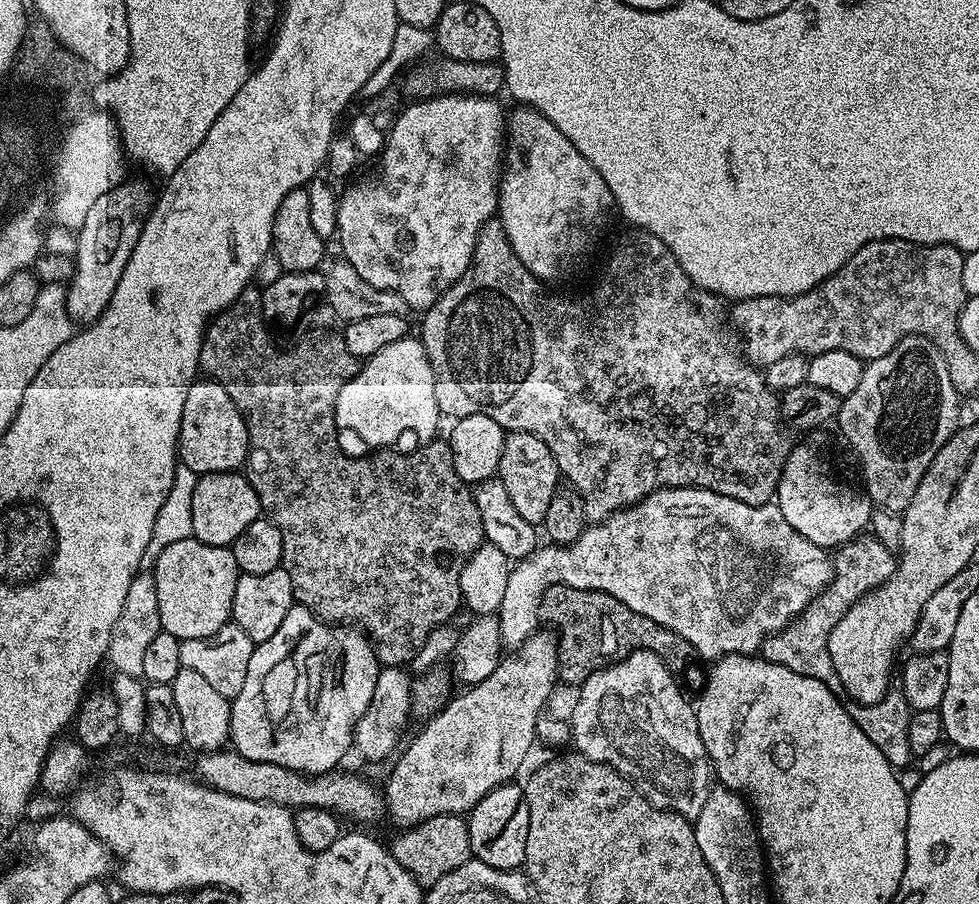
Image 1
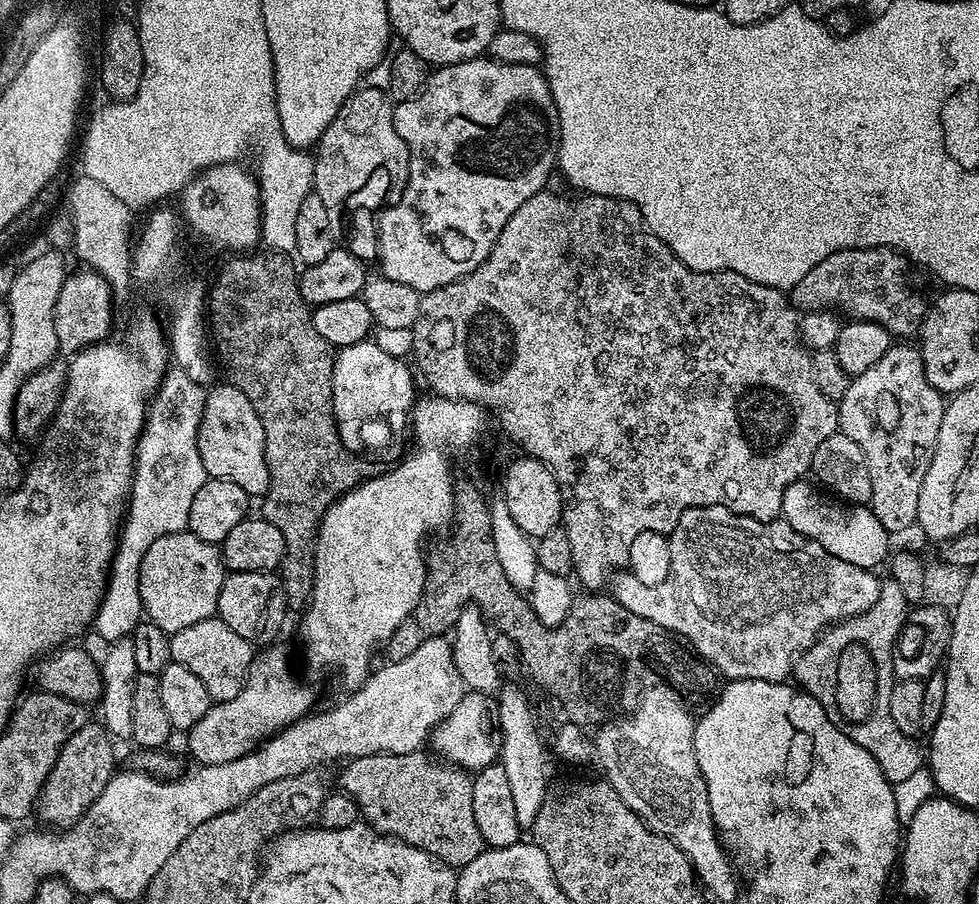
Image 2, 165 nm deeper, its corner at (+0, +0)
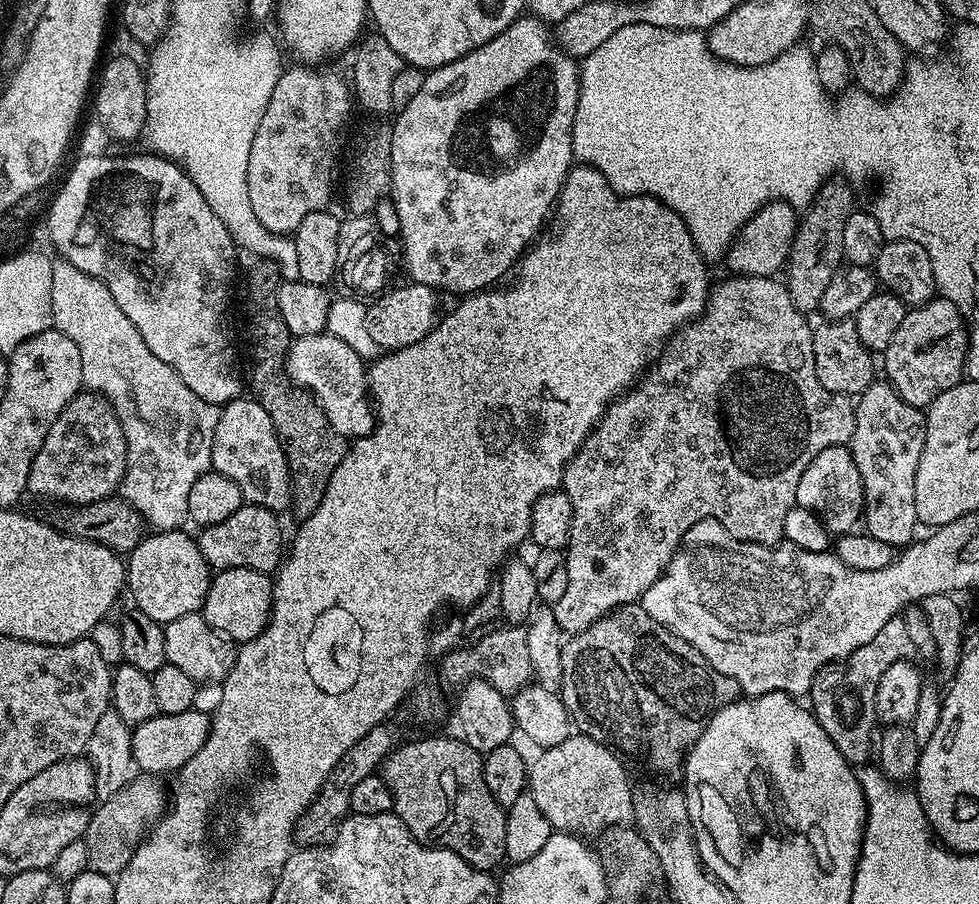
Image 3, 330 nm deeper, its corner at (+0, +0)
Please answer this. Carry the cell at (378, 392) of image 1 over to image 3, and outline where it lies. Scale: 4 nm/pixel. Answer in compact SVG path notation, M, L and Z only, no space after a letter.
M298 336L288 346L286 371L297 386L312 393L322 406L330 426L343 433L344 416L352 416L356 407L366 400L366 364L361 353L350 350L337 336Z

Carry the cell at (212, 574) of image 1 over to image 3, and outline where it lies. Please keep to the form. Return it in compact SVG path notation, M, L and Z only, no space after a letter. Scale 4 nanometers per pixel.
M184 530L153 531L126 556L126 592L132 595L131 603L163 625L182 618L182 614L200 612L213 575L199 543L193 537L191 540Z

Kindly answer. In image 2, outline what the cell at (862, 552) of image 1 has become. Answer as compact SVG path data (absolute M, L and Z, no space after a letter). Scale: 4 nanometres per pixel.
M890 578L885 579L880 585L878 600L874 602L874 606L870 606L870 610L848 620L837 620L835 624L825 628L811 646L801 651L796 657L796 663L792 665L795 683L819 702L822 710L826 710L830 722L843 725L845 721L842 718L842 710L838 710L836 701L836 659L838 654L842 654L842 650L846 650L846 646L851 644L861 644L867 650L876 667L876 705L861 724L845 723L843 730L850 738L854 738L854 742L858 742L858 746L862 746L862 750L870 750L870 758L878 762L882 774L893 786L898 782L906 782L906 778L914 775L914 770L925 767L926 764L921 745L919 748L913 737L902 734L894 718L890 718L890 690L897 681L894 674L894 662L897 659L896 640L908 621L909 611L908 599L906 594L902 594L898 582Z

